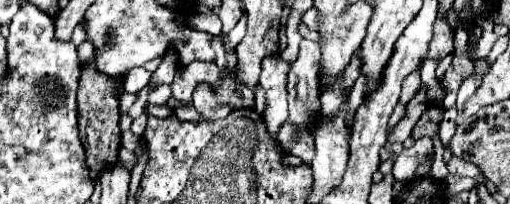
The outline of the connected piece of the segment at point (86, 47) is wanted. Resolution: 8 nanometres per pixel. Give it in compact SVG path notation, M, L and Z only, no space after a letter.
M89 38L77 48L77 56L79 56L79 66L81 66L81 68L83 68L85 64L91 64L91 58L95 58L95 52L93 52L93 44L91 44Z

